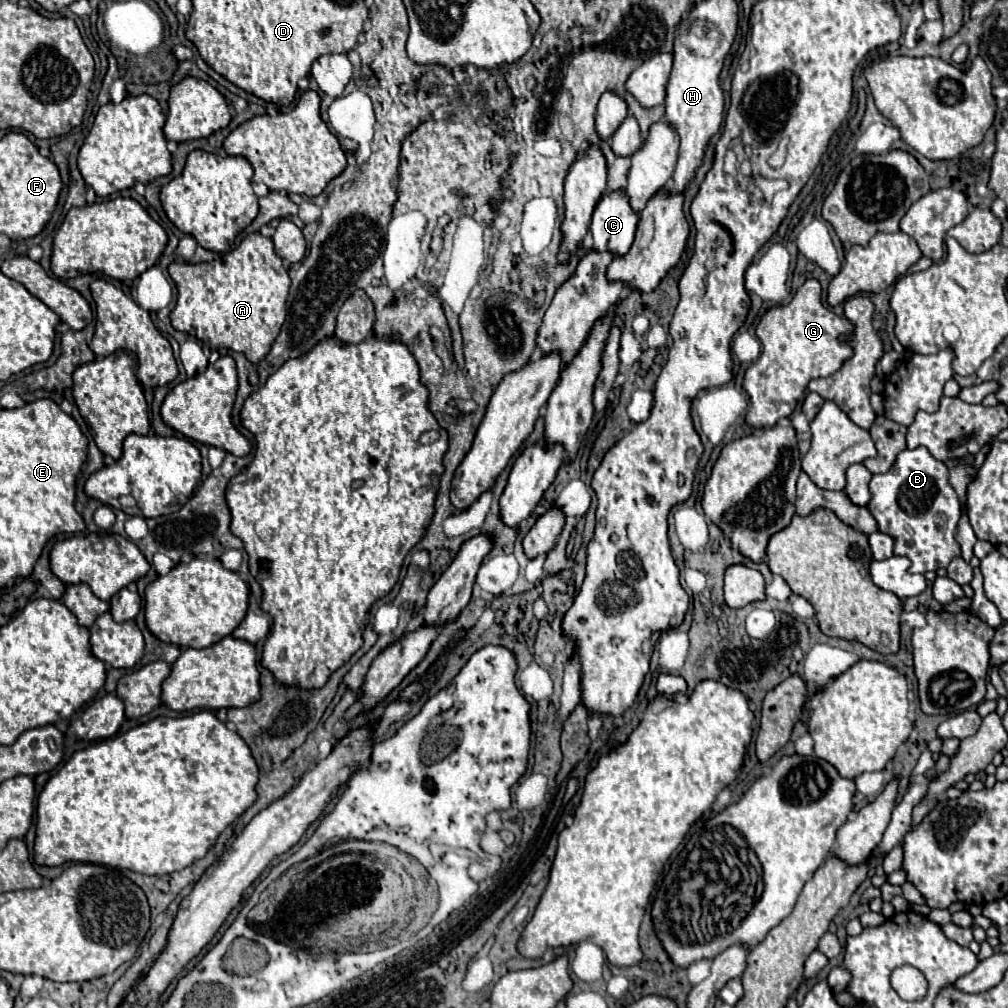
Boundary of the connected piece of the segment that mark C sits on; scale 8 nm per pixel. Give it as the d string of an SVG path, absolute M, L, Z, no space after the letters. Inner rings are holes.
M613 190L601 196L595 206L591 234L595 250L611 250L615 254L631 248L639 224L639 214L631 208L625 190Z

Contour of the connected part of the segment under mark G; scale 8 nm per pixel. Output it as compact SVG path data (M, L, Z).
M807 280L789 304L767 308L755 328L761 340L761 356L751 362L743 378L743 390L751 400L745 422L753 428L769 428L787 418L803 398L809 380L831 376L851 356L851 348L837 340L849 328L851 324L843 316L835 316L821 302L821 284L817 280Z

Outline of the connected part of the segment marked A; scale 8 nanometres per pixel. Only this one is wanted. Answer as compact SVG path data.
M249 234L235 250L219 254L213 262L173 262L167 270L177 286L177 304L169 314L175 330L197 338L207 348L241 352L253 364L267 356L285 322L285 300L291 286L271 238Z

